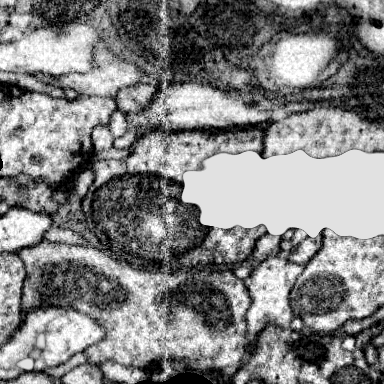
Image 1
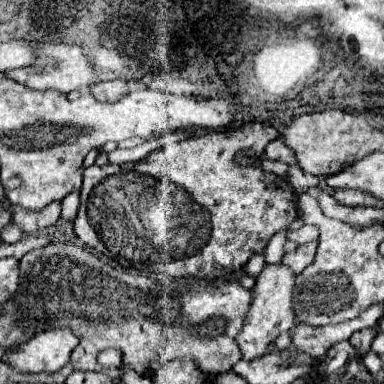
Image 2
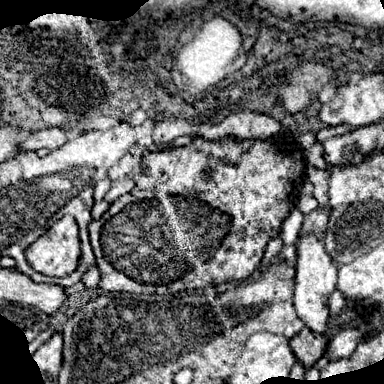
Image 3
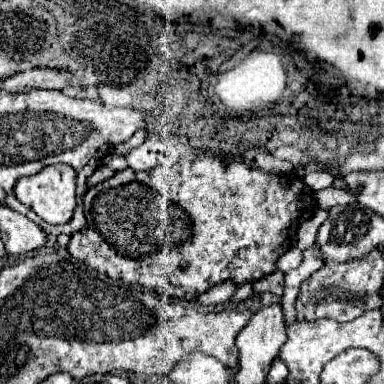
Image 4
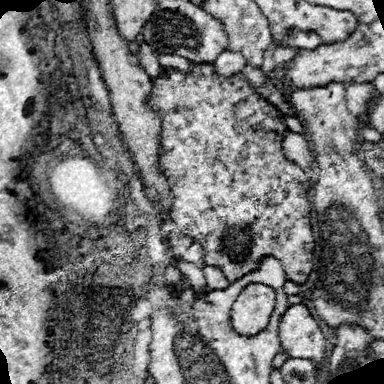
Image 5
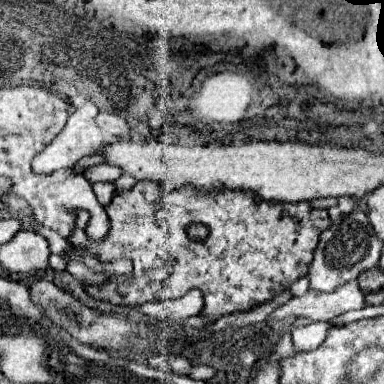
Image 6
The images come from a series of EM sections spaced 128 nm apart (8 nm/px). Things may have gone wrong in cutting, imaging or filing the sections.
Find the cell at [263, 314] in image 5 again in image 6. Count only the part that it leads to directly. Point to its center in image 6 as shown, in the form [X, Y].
[257, 248]

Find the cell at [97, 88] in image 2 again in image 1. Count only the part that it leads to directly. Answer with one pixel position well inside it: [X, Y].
[136, 100]

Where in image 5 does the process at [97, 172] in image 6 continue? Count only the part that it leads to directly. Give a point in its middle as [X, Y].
[193, 272]

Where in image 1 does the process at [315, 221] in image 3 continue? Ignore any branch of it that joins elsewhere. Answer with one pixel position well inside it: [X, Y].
[307, 250]

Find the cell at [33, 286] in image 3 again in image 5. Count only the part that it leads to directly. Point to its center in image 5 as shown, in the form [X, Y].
[301, 335]

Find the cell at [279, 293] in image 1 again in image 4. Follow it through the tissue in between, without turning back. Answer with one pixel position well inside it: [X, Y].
[258, 343]

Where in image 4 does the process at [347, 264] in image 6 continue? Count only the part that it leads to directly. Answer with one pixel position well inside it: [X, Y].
[350, 232]

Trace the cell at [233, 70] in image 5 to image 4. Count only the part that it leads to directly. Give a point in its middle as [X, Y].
[289, 261]

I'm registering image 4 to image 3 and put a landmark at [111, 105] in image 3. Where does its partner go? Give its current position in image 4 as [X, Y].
[155, 79]

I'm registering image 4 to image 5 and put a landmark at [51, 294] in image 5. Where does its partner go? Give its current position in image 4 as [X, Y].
[148, 24]

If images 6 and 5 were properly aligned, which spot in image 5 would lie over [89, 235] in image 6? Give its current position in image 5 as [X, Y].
[269, 272]

